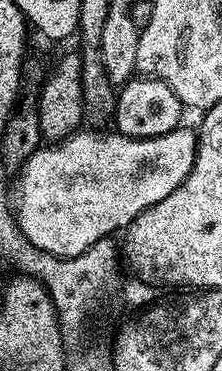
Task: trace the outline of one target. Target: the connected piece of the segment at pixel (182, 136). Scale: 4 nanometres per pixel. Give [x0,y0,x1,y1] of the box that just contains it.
[16,127,198,258]

